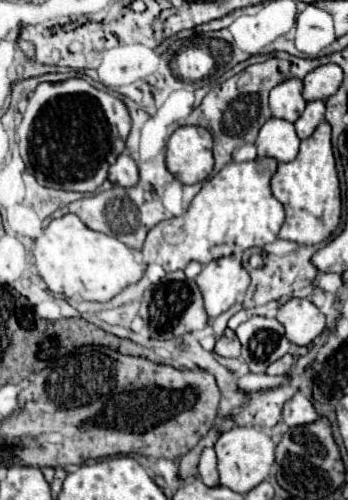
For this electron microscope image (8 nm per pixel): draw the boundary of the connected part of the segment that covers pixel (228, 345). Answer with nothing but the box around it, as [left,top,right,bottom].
[215,330,241,358]

